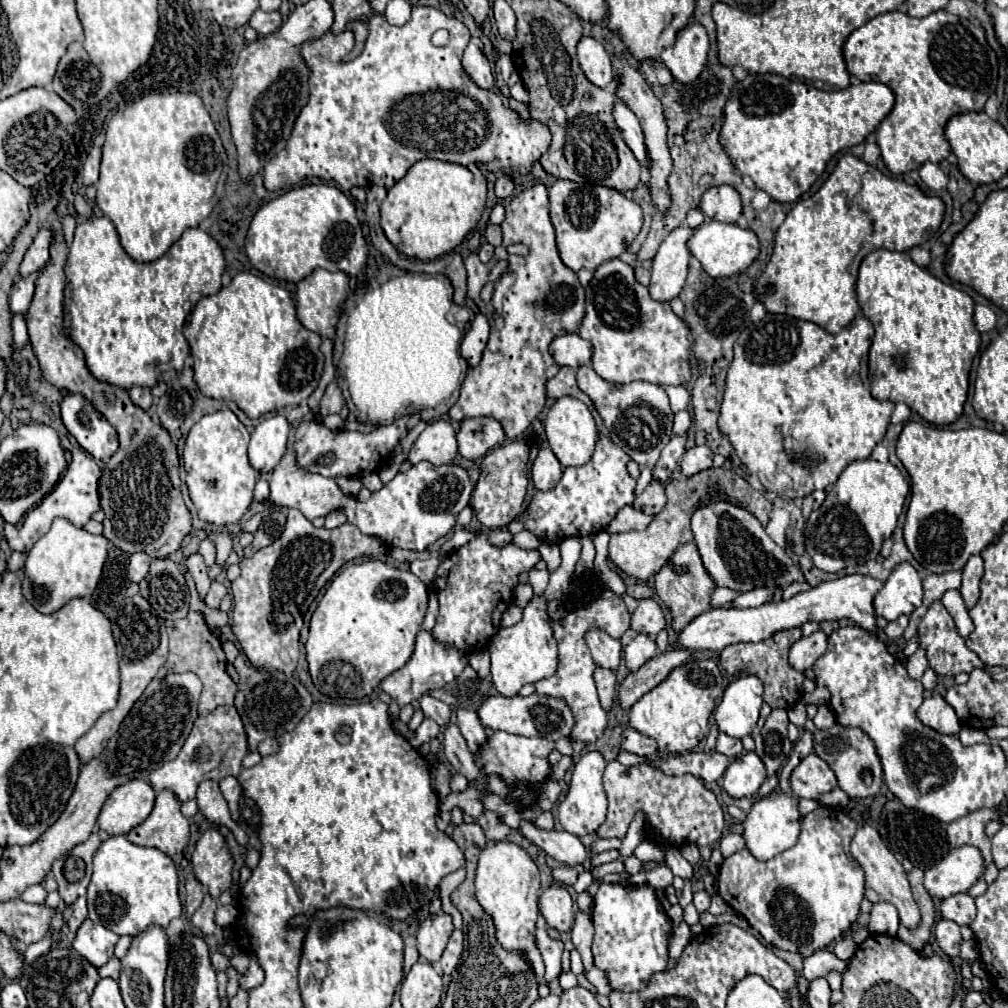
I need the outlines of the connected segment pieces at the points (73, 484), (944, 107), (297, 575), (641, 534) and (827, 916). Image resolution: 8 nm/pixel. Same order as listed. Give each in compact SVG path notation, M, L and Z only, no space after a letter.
M80 446L72 448L72 462L68 464L68 468L62 474L62 480L56 484L56 488L36 506L32 508L26 516L22 526L16 530L14 524L6 524L4 526L4 536L8 540L10 550L16 552L30 552L30 548L36 544L36 540L40 536L44 536L50 530L50 524L56 516L62 516L66 520L70 520L74 526L84 526L92 514L96 510L100 510L100 498L98 498L98 478L100 478L100 468L94 462L94 458L82 450Z
M900 10L880 14L848 36L844 44L844 60L852 76L866 82L882 82L896 96L894 110L876 128L882 158L892 174L916 170L924 162L938 164L946 160L952 152L944 136L948 120L964 112L982 112L986 100L996 92L998 82L998 56L986 42L984 28L974 20L964 20L946 10L932 12L926 18L912 18Z
M288 510L288 522L280 540L262 548L252 558L240 562L240 576L232 582L232 630L254 668L274 668L284 674L294 672L300 654L300 628L304 612L316 600L324 584L350 560L386 554L386 544L362 534L352 524L334 530L314 528L300 510Z
M708 468L704 472L698 472L690 478L682 480L670 480L666 486L666 496L668 502L662 512L654 516L650 526L646 530L632 530L624 534L612 534L610 536L610 560L618 570L624 574L646 582L652 578L672 556L672 552L680 546L692 540L692 530L690 530L690 516L694 508L700 504L708 504L712 500L728 500L732 504L742 506L750 514L754 514L762 526L768 524L768 514L770 514L770 502L766 496L758 490L754 490L740 474L728 468Z
M820 806L818 810L802 818L802 832L798 844L774 856L772 860L760 862L746 848L724 858L718 874L718 894L738 914L742 914L748 924L764 936L766 942L772 942L780 950L810 956L812 952L822 950L830 942L838 940L860 914L860 902L864 898L864 872L852 860L848 850L856 828L858 826L852 822L852 818L840 808Z

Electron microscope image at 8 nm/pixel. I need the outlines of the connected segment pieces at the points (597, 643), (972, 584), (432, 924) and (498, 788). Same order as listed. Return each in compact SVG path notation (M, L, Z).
M588 628L584 634L584 640L586 640L586 644L592 652L592 658L598 666L610 668L610 670L618 668L620 650L622 650L620 640L608 636L604 630L598 630L598 628Z
M972 556L962 570L962 588L960 594L964 598L964 604L968 610L972 610L980 598L980 580L984 574L984 562L980 556Z
M438 914L438 916L422 922L418 936L416 936L418 954L428 964L436 964L446 948L446 942L448 942L452 930L454 930L454 926L452 926L450 914Z
M490 776L490 778L488 778L488 784L490 784L490 790L492 790L496 796L508 796L508 792L510 792L510 786L508 786L504 780L500 780L498 776Z

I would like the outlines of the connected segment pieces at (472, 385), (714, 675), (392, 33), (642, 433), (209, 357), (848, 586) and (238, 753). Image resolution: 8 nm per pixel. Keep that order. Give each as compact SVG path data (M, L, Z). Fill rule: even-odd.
M536 184L510 200L506 218L502 222L502 238L504 244L496 248L494 260L506 258L506 246L510 244L510 238L512 242L528 244L530 254L526 258L508 256L508 270L516 274L516 282L504 296L504 328L494 326L492 304L486 304L480 298L480 292L488 282L490 262L482 264L472 254L464 258L468 270L468 296L478 304L480 312L488 316L492 328L480 364L468 368L460 388L460 398L450 408L448 416L452 422L462 422L472 416L496 418L504 426L506 436L514 440L522 436L532 420L544 410L546 382L558 374L558 364L554 362L548 346L562 334L578 332L586 312L586 294L578 276L570 268L566 268L558 256L554 228L548 216L548 192L542 184Z
M692 658L686 664L674 668L664 682L660 682L656 688L652 688L648 694L644 694L628 712L628 726L638 730L640 734L646 734L656 740L660 754L682 754L698 746L698 742L708 732L708 718L716 706L716 700L724 694L722 674L714 660L710 658Z
M414 6L412 20L402 28L390 26L382 14L370 14L366 24L366 44L362 52L350 62L340 60L342 52L338 46L330 48L330 30L320 38L306 40L300 46L300 56L310 68L310 98L308 104L300 110L284 150L264 164L264 186L268 190L286 190L302 182L306 176L334 180L342 190L350 190L354 186L368 188L368 184L392 188L400 178L404 178L414 162L424 158L446 160L460 166L476 164L480 170L492 174L498 174L520 162L518 174L526 176L532 172L532 166L540 160L540 156L548 152L550 130L544 122L534 118L522 120L518 112L504 104L500 92L482 90L464 72L460 58L464 44L470 40L470 32L464 22L430 6ZM438 28L446 28L450 32L450 42L446 46L432 44L432 34Z
M590 364L578 368L578 386L584 394L590 396L594 402L598 414L604 420L604 426L608 428L608 434L616 446L620 446L638 466L640 466L640 478L636 484L636 494L640 494L652 480L652 470L656 466L656 460L660 458L662 448L672 438L672 424L674 424L674 412L670 410L668 394L662 386L650 384L650 382L630 382L630 384L608 384L600 380L600 376L594 372Z
M240 272L218 294L206 296L196 304L184 324L184 336L194 358L194 380L204 396L216 400L232 400L248 418L260 418L284 406L300 404L318 386L324 356L320 352L320 336L306 330L298 318L292 294L250 272Z
M842 576L836 580L828 580L818 584L816 588L810 588L808 592L800 592L792 596L790 600L778 600L778 602L768 602L758 608L714 608L698 618L694 618L680 634L678 634L678 644L682 648L698 648L698 650L710 650L710 652L722 652L730 644L738 642L760 642L770 638L776 632L798 628L808 620L842 620L842 618L852 618L858 626L864 630L872 632L876 628L876 616L872 608L872 598L874 594L882 588L880 580L874 580L870 576Z
M220 706L216 708L216 712L210 712L208 716L200 716L190 732L190 736L186 738L180 754L166 762L162 768L154 770L150 774L150 784L156 792L160 790L170 790L176 794L176 798L180 802L192 800L196 796L196 788L202 780L212 778L216 774L216 778L222 776L238 776L240 762L248 754L248 738L246 738L246 730L244 724L236 712L234 706Z

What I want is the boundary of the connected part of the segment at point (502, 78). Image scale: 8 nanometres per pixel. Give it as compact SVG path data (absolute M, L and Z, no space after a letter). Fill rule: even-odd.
M500 54L498 60L496 60L496 66L494 66L494 72L496 72L496 86L498 90L508 96L508 88L506 88L506 80L510 78L510 74L514 72L514 64L512 64L512 58L508 54Z

